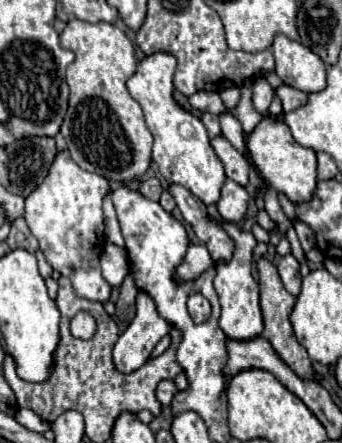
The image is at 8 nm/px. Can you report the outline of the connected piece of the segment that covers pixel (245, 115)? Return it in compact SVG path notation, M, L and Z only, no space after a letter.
M249 82L246 86L242 86L240 104L238 104L238 108L232 110L232 114L242 122L242 130L244 130L246 136L266 118L264 114L256 112L256 110L252 108L252 102L250 102L250 88L252 88L252 84L253 82Z

